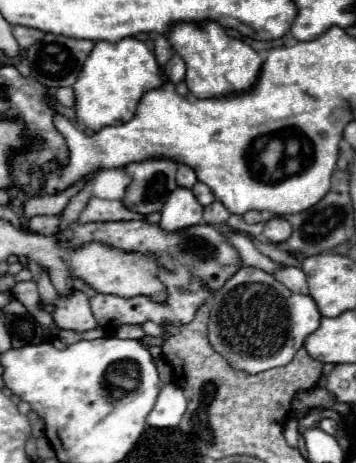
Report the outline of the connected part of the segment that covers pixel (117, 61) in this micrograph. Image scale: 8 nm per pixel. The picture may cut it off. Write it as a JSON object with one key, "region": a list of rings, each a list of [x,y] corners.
{"region":[[[134,36],[124,38],[116,44],[100,40],[94,44],[92,52],[88,54],[88,60],[84,60],[84,68],[80,70],[80,76],[72,86],[76,92],[76,120],[92,132],[110,124],[128,122],[134,116],[136,104],[144,96],[144,92],[160,88],[162,84],[164,82],[158,62],[142,40]]]}

